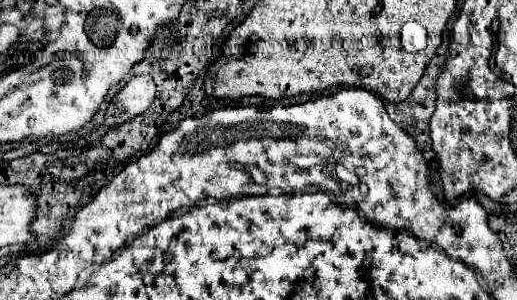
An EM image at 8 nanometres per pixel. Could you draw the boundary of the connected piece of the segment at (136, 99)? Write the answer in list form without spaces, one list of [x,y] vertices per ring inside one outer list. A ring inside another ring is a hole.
[[[150,75],[132,77],[110,101],[108,115],[116,115],[118,123],[144,113],[154,101],[154,81]]]

